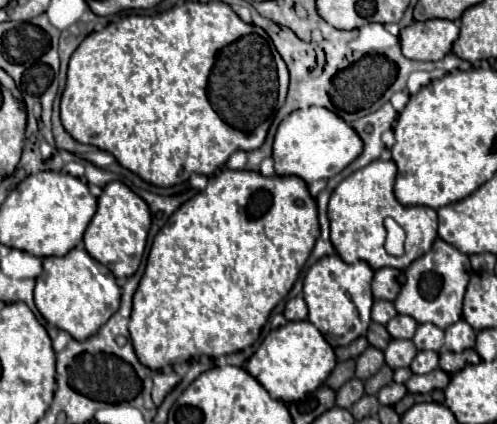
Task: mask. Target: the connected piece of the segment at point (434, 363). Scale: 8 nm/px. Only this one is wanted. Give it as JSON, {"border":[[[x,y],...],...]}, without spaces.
{"border":[[[421,350],[417,352],[417,356],[411,362],[411,370],[415,374],[425,374],[431,372],[439,366],[439,354],[437,352],[429,352],[429,350]]]}

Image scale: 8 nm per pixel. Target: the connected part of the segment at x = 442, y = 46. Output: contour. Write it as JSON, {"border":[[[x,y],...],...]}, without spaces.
{"border":[[[427,20],[405,26],[399,34],[403,56],[409,60],[435,62],[451,52],[459,26],[451,20]]]}

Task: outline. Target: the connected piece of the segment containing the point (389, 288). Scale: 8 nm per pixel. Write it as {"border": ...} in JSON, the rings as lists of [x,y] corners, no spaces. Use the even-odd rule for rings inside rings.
{"border":[[[379,268],[373,276],[373,296],[377,300],[393,302],[401,290],[401,272],[397,268]]]}

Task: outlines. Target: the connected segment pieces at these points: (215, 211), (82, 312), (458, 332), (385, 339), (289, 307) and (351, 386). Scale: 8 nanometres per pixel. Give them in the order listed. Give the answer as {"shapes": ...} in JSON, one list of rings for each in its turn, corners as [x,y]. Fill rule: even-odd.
{"shapes":[[[[223,168],[219,170],[219,174],[209,178],[209,184],[203,192],[195,194],[191,200],[187,200],[185,204],[181,204],[171,218],[167,220],[167,224],[159,230],[159,234],[153,240],[153,246],[149,250],[147,256],[147,266],[145,266],[145,274],[139,282],[139,288],[133,296],[133,312],[131,312],[131,320],[129,320],[129,332],[131,332],[131,340],[135,346],[135,352],[139,356],[139,360],[149,366],[149,368],[157,368],[161,370],[163,366],[175,364],[175,362],[185,362],[193,356],[225,356],[231,352],[239,352],[247,346],[251,346],[257,338],[259,332],[263,328],[263,324],[267,322],[271,310],[289,294],[289,290],[293,288],[303,264],[307,262],[313,244],[319,236],[319,220],[317,220],[317,202],[315,198],[309,194],[307,184],[297,178],[297,176],[261,176],[259,172],[253,170],[229,170]]],[[[73,248],[61,258],[43,258],[43,272],[35,286],[35,306],[49,324],[69,332],[75,340],[93,336],[119,310],[119,298],[121,288],[113,272],[87,250]]],[[[465,320],[451,324],[449,328],[445,328],[445,346],[447,346],[447,350],[453,350],[453,352],[463,352],[467,348],[473,348],[475,330]]],[[[371,322],[369,332],[367,332],[367,340],[369,340],[369,344],[371,344],[371,346],[385,350],[385,348],[387,348],[387,344],[389,344],[389,340],[391,340],[391,336],[389,336],[389,332],[387,332],[387,328],[385,328],[383,324]]],[[[301,296],[297,298],[291,298],[287,304],[285,304],[285,318],[287,320],[307,320],[307,304]]],[[[351,378],[337,390],[337,406],[339,408],[351,408],[361,396],[365,394],[363,382],[359,378]]]]}

